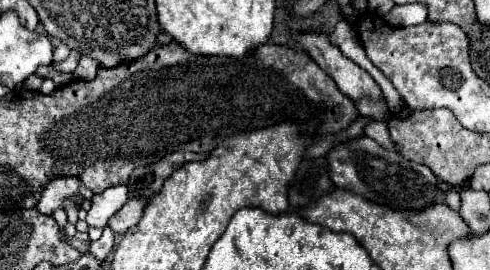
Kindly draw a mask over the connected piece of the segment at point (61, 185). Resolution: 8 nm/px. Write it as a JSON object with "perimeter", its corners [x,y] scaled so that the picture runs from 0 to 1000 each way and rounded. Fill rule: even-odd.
{"perimeter":[[[155,656],[102,663],[102,678],[86,707],[78,781],[90,796],[102,796],[110,774],[127,767],[131,730],[155,730],[155,722],[159,722],[159,663]]]}

